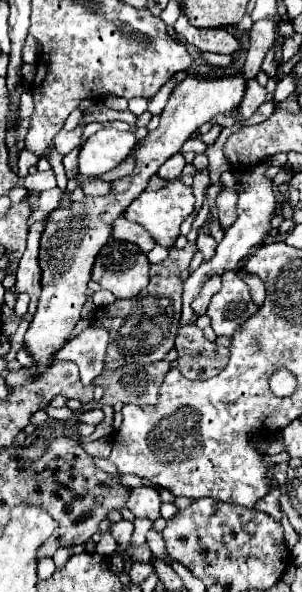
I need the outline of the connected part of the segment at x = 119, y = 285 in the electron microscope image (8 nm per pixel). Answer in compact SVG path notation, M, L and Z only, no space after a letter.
M110 239L96 257L92 279L118 299L130 299L148 285L148 269L148 257L136 245Z

